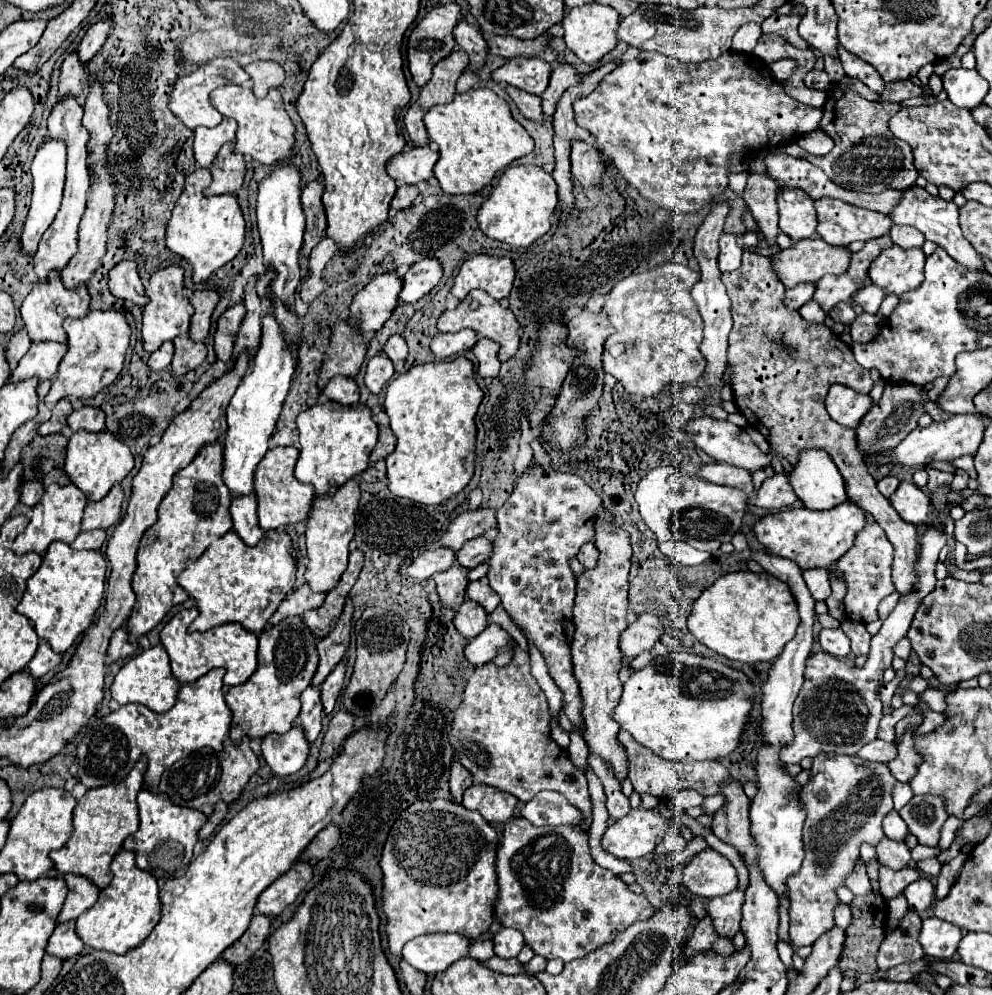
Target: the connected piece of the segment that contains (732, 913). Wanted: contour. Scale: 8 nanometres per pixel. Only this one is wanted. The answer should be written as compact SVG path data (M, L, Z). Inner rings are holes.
M734 889L730 895L708 901L706 915L712 919L716 935L732 939L738 933L742 905L744 905L744 893L740 889Z

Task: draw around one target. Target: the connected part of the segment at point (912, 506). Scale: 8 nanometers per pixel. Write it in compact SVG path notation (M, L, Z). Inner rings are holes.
M902 481L898 485L898 489L892 493L890 503L898 515L912 525L924 525L930 521L932 507L928 503L928 495L910 481Z

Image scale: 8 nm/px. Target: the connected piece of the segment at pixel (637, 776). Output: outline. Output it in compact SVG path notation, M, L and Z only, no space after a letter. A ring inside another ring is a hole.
M626 731L618 733L618 743L626 749L626 759L628 759L628 779L634 785L636 793L648 793L654 795L658 799L672 799L676 797L678 791L682 789L694 789L698 791L702 797L708 795L716 795L720 791L720 785L724 781L730 779L728 769L718 763L718 761L698 761L698 763L668 763L666 759L660 759L656 755L652 755L652 751L648 751L646 747L640 747Z

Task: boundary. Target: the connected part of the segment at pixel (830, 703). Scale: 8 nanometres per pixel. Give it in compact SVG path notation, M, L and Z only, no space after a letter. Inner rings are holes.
M932 523L920 535L918 559L916 559L916 587L908 595L900 595L896 609L884 619L878 635L872 637L872 647L868 653L868 661L862 667L846 665L842 659L832 657L824 651L814 653L806 659L804 669L804 685L794 703L794 743L786 747L780 757L784 763L800 763L804 757L816 757L818 753L842 753L856 755L860 747L876 739L878 721L882 717L882 701L878 695L882 673L890 667L894 653L892 647L906 637L910 621L922 603L922 599L934 591L936 585L936 563L938 553L946 545L946 531L938 523Z

